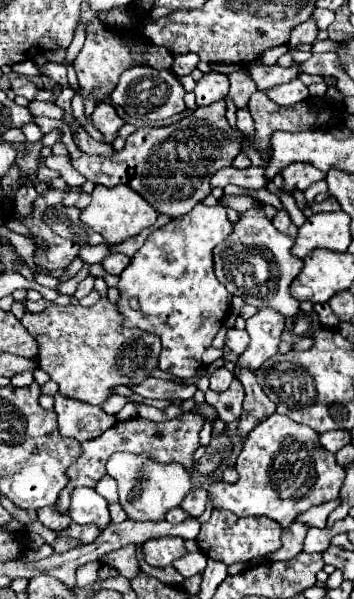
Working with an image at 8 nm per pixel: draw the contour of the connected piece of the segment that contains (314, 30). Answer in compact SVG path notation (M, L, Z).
M308 19L304 25L298 25L296 29L292 29L292 37L290 37L290 43L288 43L290 51L298 51L300 45L314 43L316 35L318 35L318 27L312 19Z

